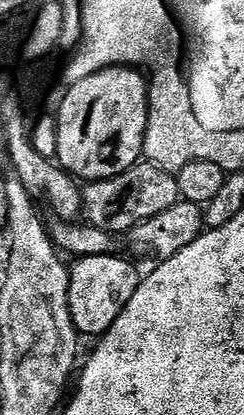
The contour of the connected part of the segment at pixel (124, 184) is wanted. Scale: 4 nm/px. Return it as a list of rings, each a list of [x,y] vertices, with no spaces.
[[[149,163],[131,164],[123,173],[117,173],[107,181],[94,181],[87,184],[82,192],[80,213],[91,226],[111,235],[129,234],[132,227],[152,219],[152,215],[160,215],[160,211],[168,211],[177,205],[178,182],[165,169]]]

